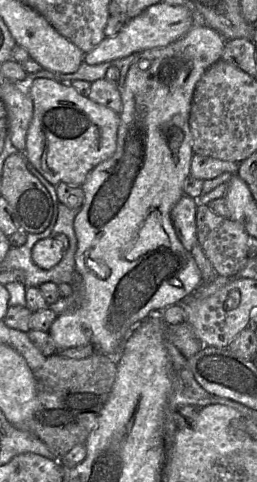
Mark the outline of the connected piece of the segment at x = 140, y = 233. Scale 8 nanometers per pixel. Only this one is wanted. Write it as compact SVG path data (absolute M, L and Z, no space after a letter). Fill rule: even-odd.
M194 25L181 39L167 46L144 50L139 53L136 61L130 66L124 86L121 89L122 111L119 114L117 147L114 154L107 160L98 164L87 176L81 188L84 194L83 205L79 209L74 220L74 231L78 246L75 255L76 272L78 276L78 305L59 315L51 325L48 333L56 345L56 353L60 350L84 346L91 343L97 353L117 358L122 351L128 336L143 320L152 314L161 312L168 306L183 302L189 295L197 290L202 284L200 270L191 254L181 241L174 229L171 210L179 199L184 195L183 185L185 179L190 176L192 156L192 134L189 126L189 117L194 91L203 74L216 62L221 60L225 46L225 39L208 25ZM172 128L179 128L184 133L184 139L176 149L170 149L170 138Z

